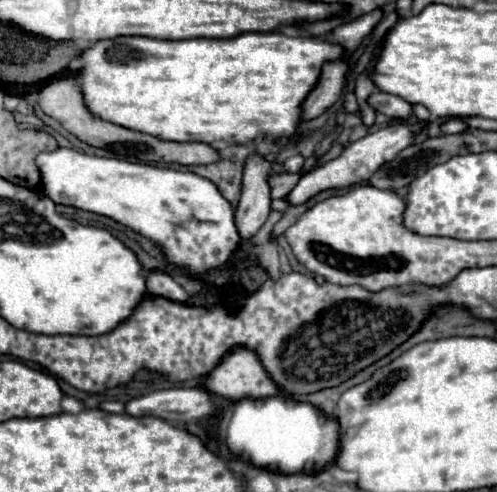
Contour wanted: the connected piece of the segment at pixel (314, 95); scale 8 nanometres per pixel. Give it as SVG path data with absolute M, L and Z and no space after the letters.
M331 62L323 66L321 80L313 88L313 92L303 102L303 120L311 120L319 114L323 114L341 94L343 88L343 76L347 70L347 62Z

